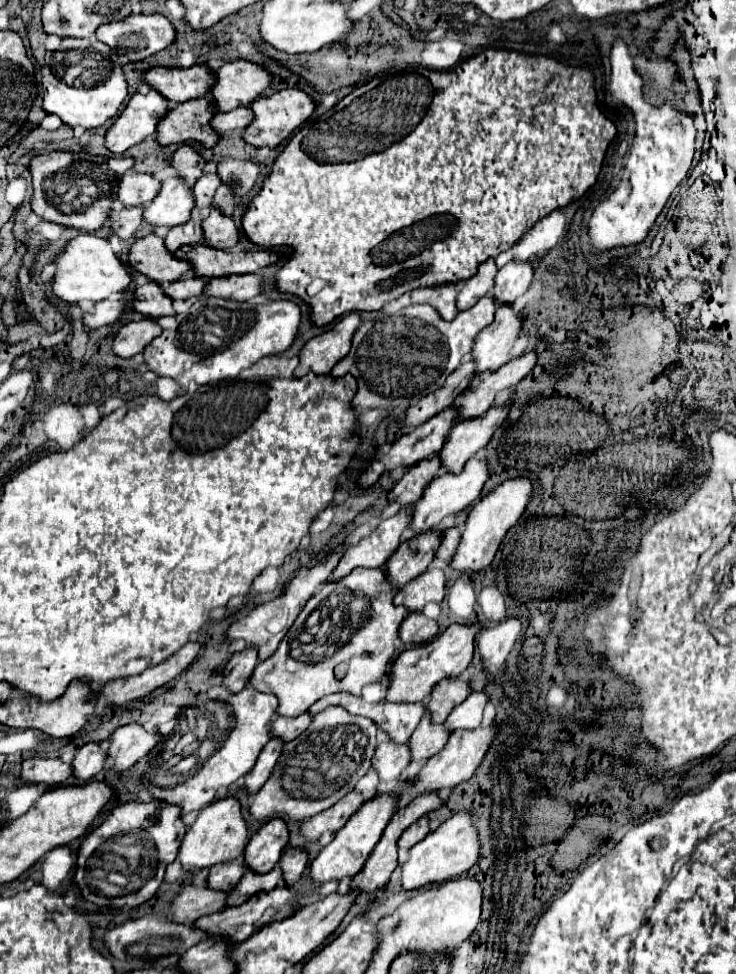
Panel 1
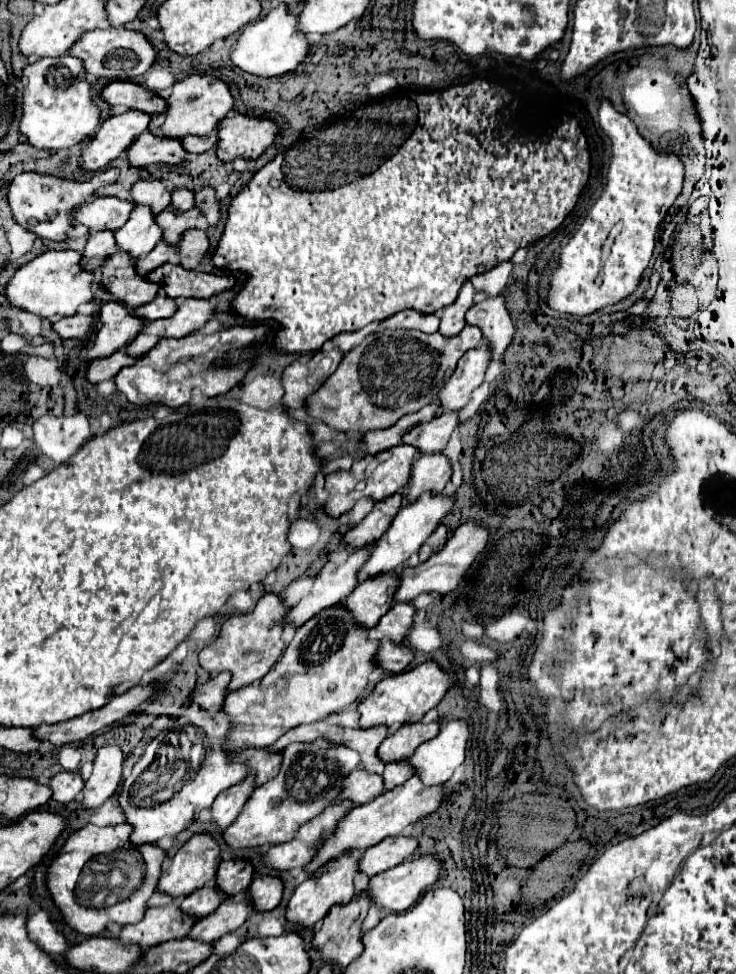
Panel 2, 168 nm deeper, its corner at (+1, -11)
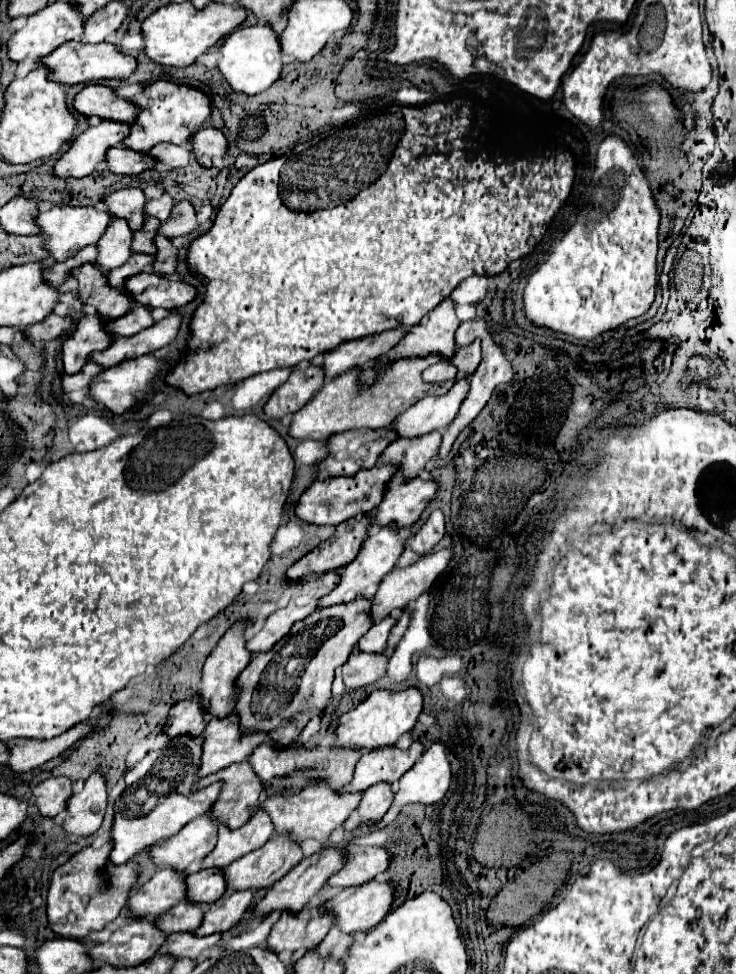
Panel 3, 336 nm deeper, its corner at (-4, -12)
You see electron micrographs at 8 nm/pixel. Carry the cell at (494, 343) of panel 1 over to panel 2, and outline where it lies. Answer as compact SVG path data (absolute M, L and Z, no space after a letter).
M481 343L473 351L467 351L459 359L455 373L437 393L437 403L441 403L441 413L459 411L469 401L473 389L477 389L483 383L487 367L489 367L489 351L485 351L485 343Z

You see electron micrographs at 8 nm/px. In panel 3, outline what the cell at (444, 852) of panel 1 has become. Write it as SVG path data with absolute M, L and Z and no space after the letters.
M372 880L356 888L346 888L332 900L324 904L322 910L330 910L336 916L336 922L342 932L368 932L378 922L384 920L386 914L390 914L394 900L398 898L398 884L392 880Z

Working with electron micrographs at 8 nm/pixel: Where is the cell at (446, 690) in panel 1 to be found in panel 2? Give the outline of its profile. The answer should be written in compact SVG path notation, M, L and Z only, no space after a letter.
M431 721L427 725L421 725L421 723L405 725L405 727L397 729L395 733L391 733L389 737L385 737L385 741L377 749L377 757L383 763L405 761L405 759L409 759L409 755L413 755L413 751L421 743L433 739L433 735L437 735L439 727L441 727L439 721Z

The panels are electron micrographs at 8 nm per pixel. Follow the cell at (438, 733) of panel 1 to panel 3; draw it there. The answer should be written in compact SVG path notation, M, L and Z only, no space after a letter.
M374 784L374 788L368 788L356 814L352 816L350 824L366 824L370 820L378 822L382 820L382 816L388 812L388 808L392 806L392 800L394 800L394 790L392 790L392 784Z

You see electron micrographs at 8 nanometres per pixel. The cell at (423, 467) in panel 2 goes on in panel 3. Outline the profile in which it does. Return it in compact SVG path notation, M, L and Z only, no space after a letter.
M394 476L386 488L382 504L370 512L370 516L374 516L372 522L380 526L396 522L398 528L414 524L436 496L438 486L436 480L402 480L402 476Z

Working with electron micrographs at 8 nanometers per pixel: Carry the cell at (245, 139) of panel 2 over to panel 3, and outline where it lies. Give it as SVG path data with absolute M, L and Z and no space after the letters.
M200 128L192 136L192 150L202 166L210 166L214 158L226 156L228 140L218 128Z

